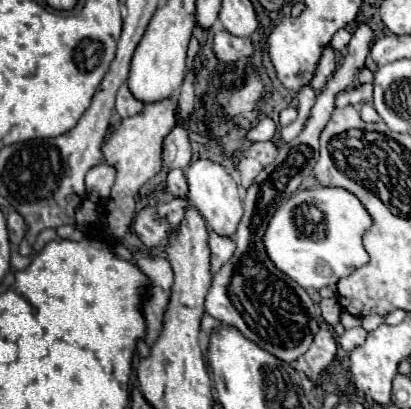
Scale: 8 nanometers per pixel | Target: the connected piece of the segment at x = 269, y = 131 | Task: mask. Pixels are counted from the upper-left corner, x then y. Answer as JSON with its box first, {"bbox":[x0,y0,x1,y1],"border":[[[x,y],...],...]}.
{"bbox":[248,116,276,142],"border":[[[268,116],[260,118],[252,130],[248,130],[248,140],[250,142],[262,142],[262,140],[272,140],[276,136],[276,122]]]}

